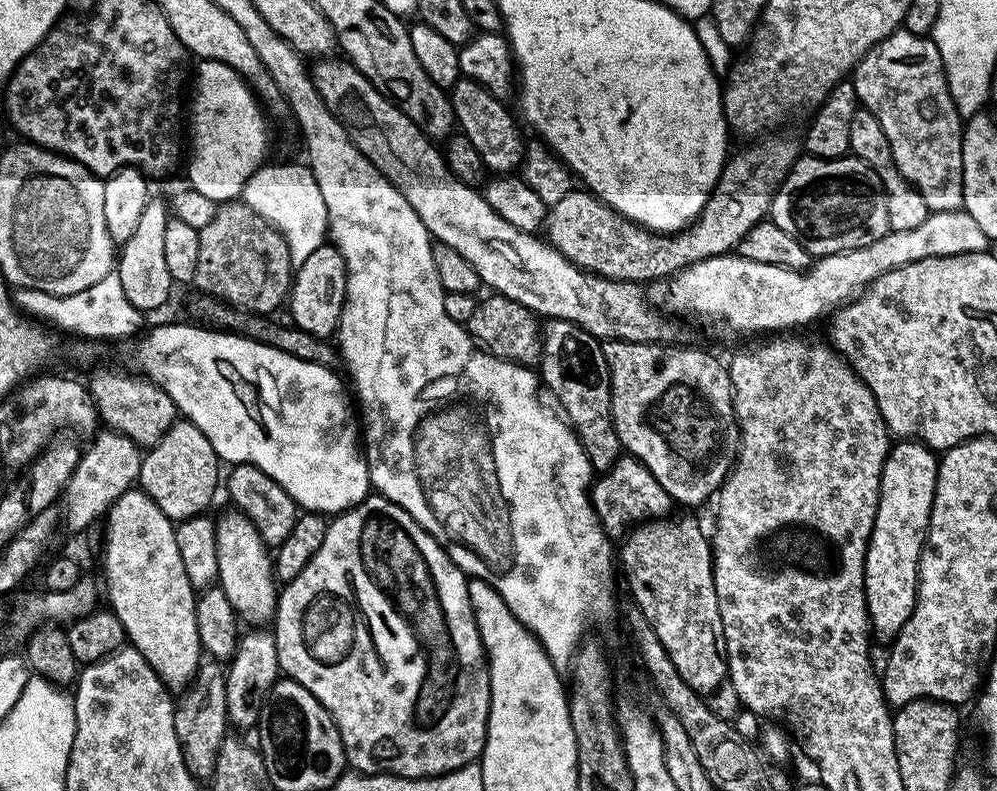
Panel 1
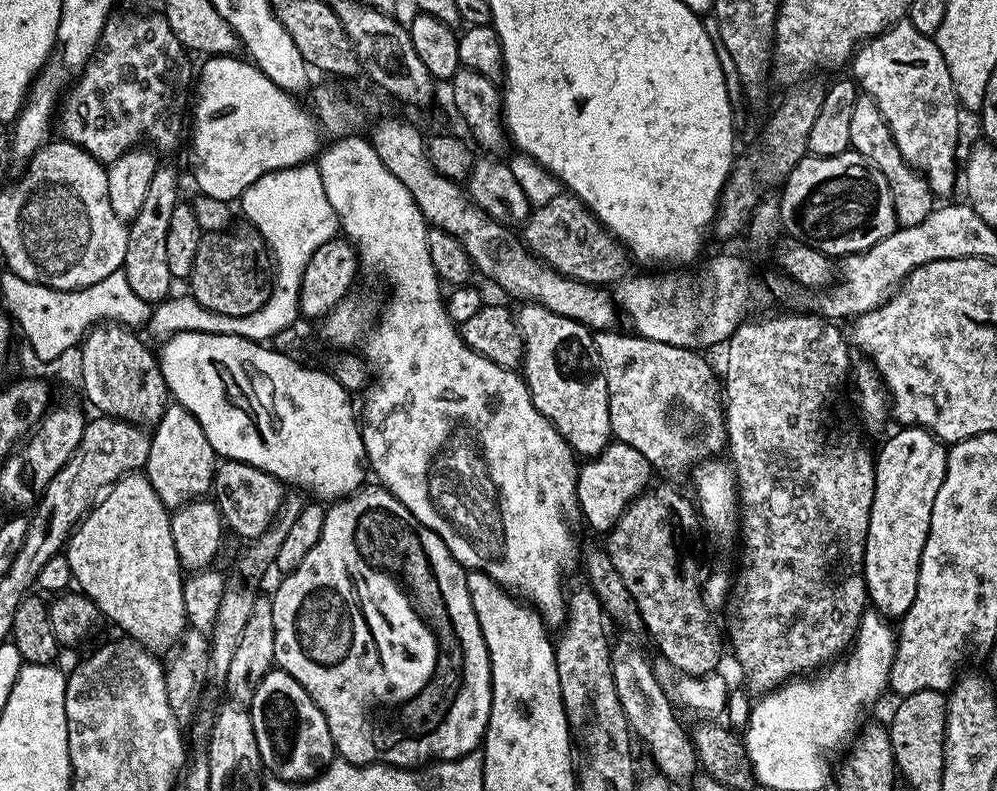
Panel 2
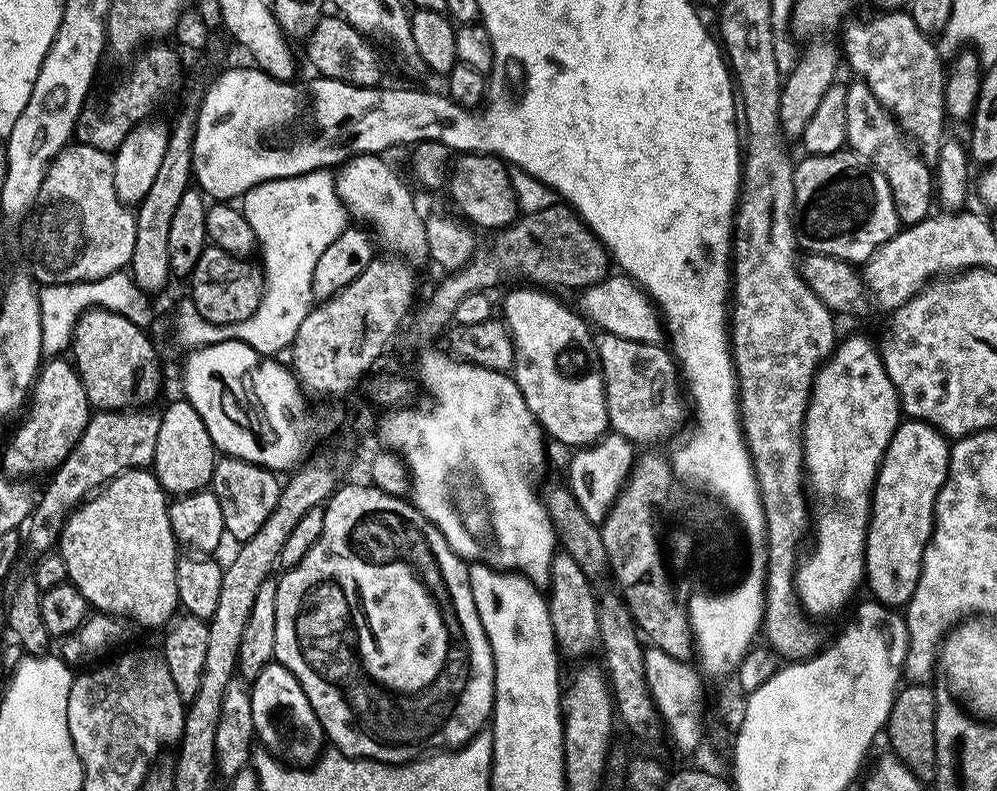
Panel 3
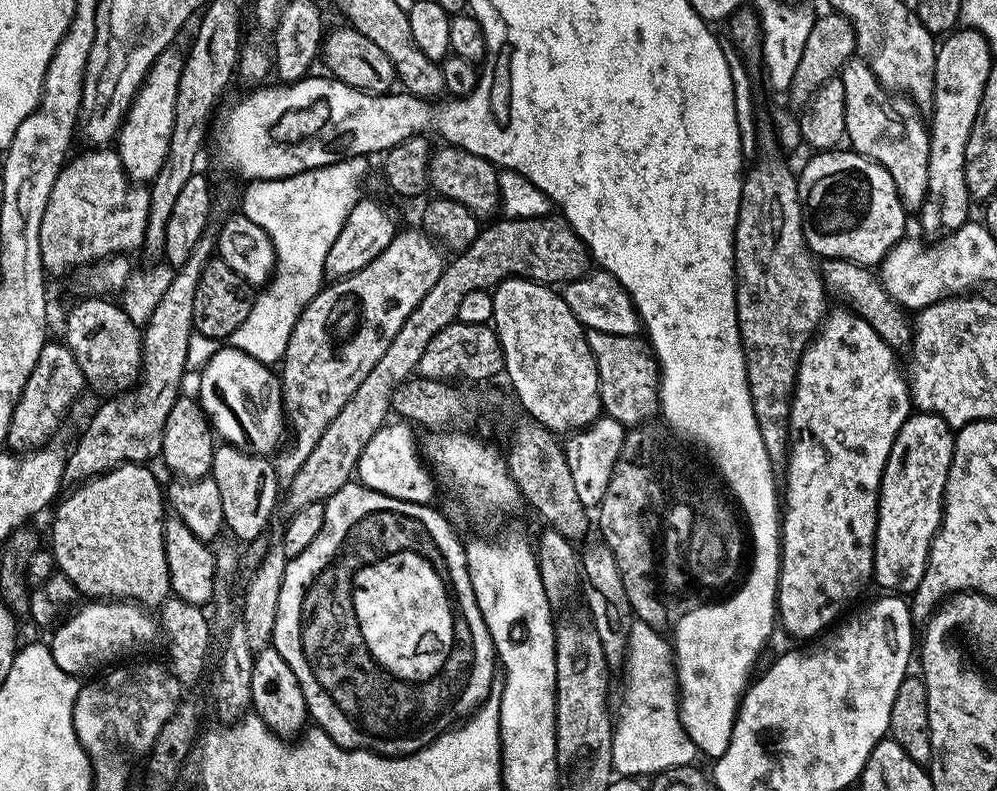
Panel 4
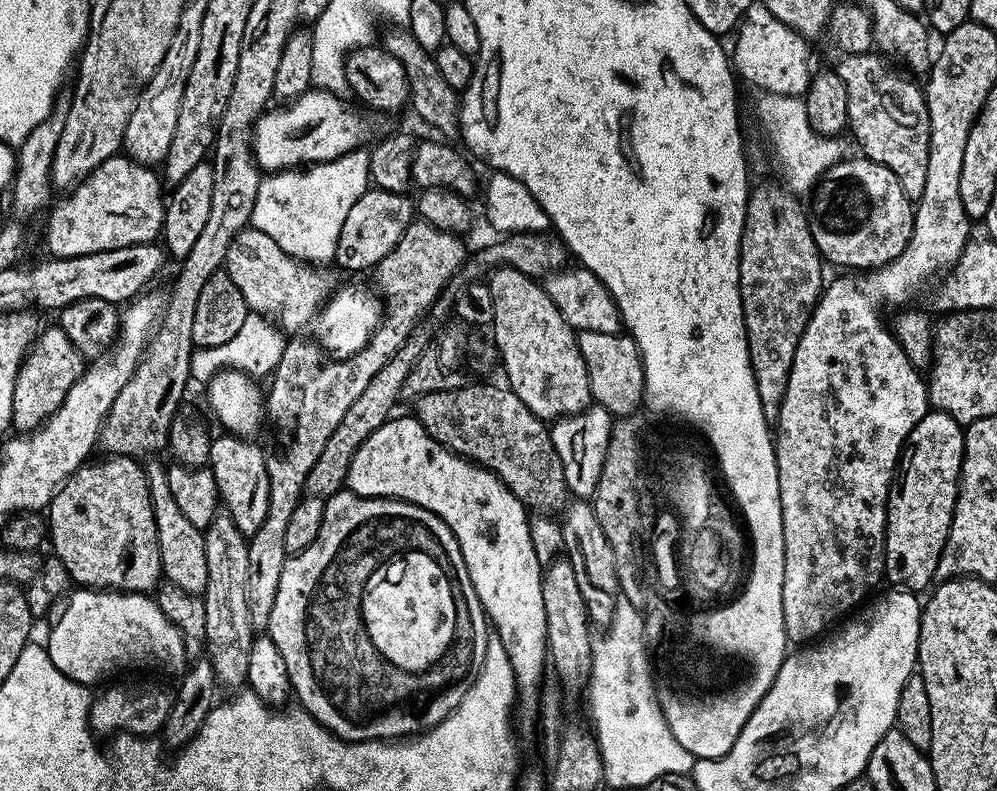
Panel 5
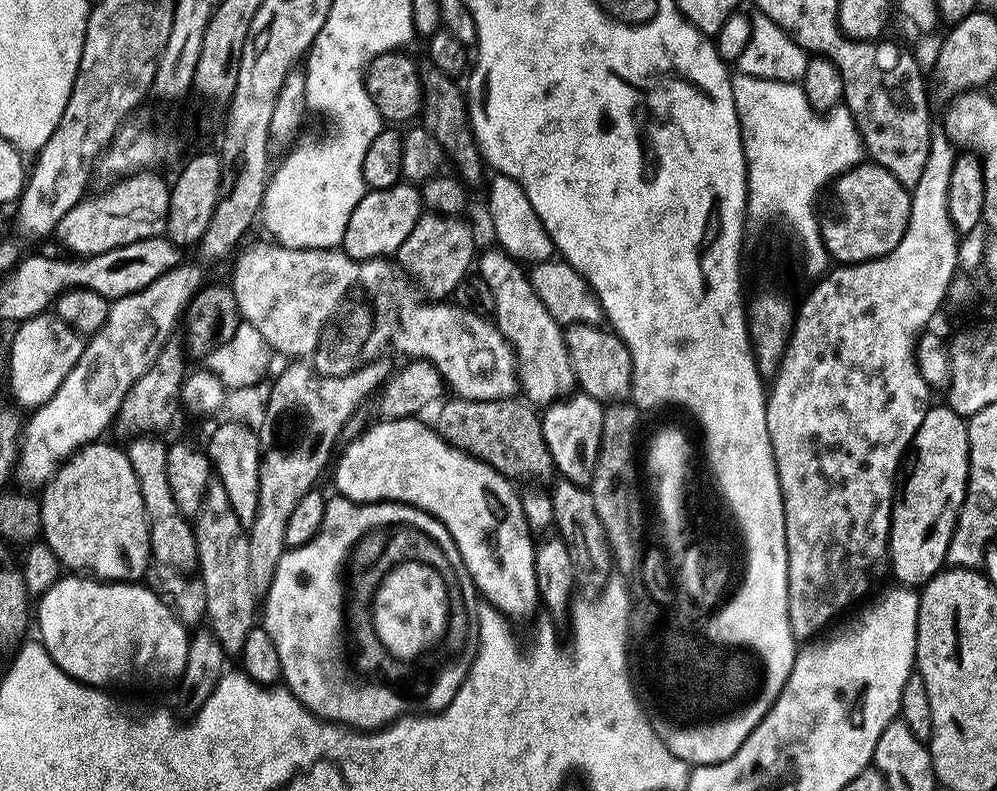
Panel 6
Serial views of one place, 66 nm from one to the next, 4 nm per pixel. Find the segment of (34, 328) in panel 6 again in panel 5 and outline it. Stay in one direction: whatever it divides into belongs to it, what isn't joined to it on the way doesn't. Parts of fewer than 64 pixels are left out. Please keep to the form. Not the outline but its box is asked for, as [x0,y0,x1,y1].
[12,326,86,434]

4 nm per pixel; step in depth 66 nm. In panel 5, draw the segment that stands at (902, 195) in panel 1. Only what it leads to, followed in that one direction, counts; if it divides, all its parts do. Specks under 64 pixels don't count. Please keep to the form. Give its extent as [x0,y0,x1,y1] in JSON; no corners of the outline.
[834,51,930,200]

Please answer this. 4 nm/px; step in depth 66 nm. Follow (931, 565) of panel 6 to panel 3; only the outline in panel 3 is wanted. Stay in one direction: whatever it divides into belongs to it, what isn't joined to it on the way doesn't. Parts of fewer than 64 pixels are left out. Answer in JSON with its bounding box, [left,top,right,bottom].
[864,419,949,606]

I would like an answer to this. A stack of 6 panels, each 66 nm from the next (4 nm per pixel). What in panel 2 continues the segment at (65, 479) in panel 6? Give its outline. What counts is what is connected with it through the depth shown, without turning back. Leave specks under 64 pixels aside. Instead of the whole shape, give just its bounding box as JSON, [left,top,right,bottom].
[66,474,188,654]

